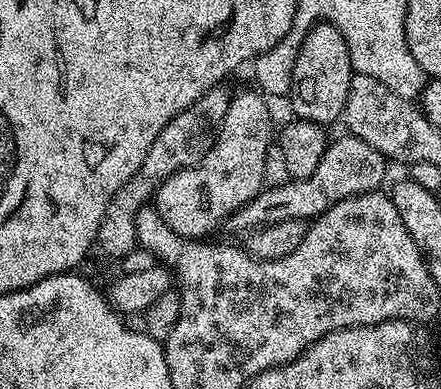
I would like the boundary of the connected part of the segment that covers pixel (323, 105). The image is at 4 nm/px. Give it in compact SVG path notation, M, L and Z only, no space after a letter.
M320 21L305 35L291 68L289 102L295 112L292 114L300 121L313 121L324 127L338 122L349 99L352 76L351 56L345 35L341 35L341 31L337 31L337 27L328 21Z

